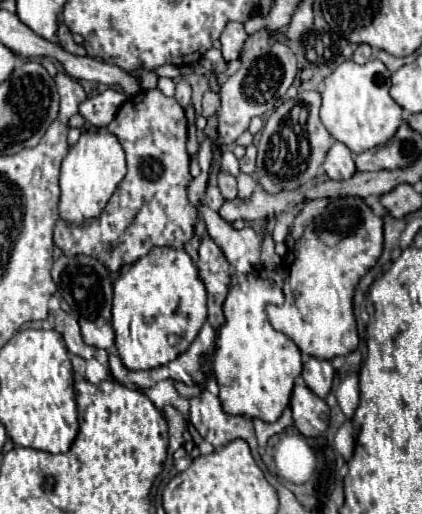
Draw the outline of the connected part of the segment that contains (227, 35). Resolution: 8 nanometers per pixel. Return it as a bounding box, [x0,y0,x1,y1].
[220,22,248,62]

